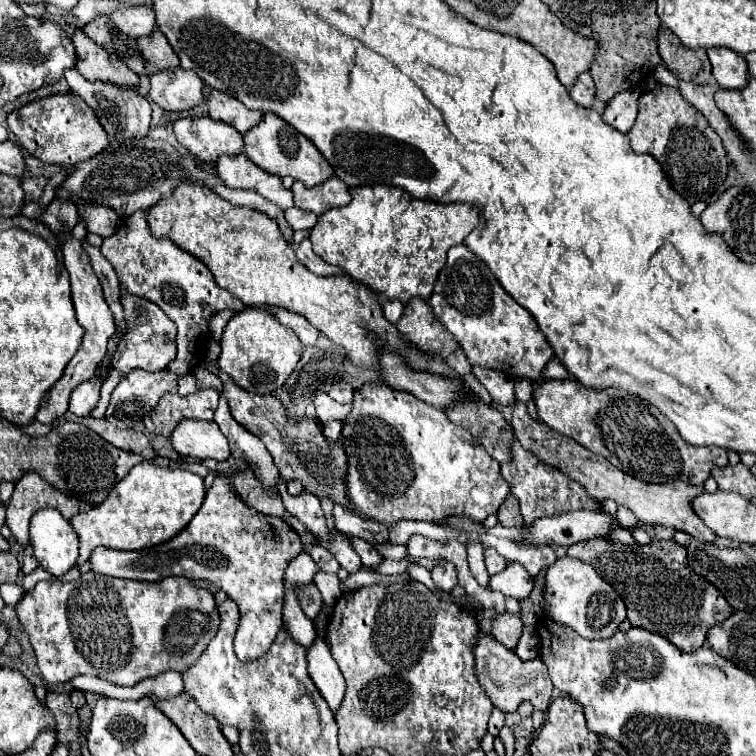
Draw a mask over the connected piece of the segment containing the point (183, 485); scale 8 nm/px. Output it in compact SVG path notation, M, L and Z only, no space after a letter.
M139 462L109 496L91 508L89 512L79 512L73 516L71 526L79 536L79 564L89 560L89 552L97 546L107 546L115 550L143 550L157 546L161 542L177 536L201 508L205 498L203 478L187 472L157 466L153 462Z

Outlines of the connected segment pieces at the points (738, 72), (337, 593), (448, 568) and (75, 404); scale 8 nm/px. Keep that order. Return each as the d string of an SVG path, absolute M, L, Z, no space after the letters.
M711 48L709 60L713 66L713 76L721 88L735 90L747 84L749 72L747 72L745 58L741 54L731 52L729 48Z
M319 570L313 578L313 582L317 584L317 588L321 590L321 595L325 605L333 605L337 602L337 599L343 594L339 588L339 578L337 574L331 574L331 572L323 572Z
M443 560L441 564L437 564L433 570L431 570L431 576L433 580L437 582L437 586L443 590L443 592L449 592L455 584L457 584L457 570L453 564L449 564L447 560Z
M95 376L91 380L81 382L69 398L69 412L77 414L77 416L89 416L89 412L95 408L97 400L99 400L99 390L101 390L101 380L97 380Z

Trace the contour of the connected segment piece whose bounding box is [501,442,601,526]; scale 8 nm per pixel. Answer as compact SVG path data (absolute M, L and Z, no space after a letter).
M513 442L513 460L501 464L501 476L509 482L511 494L519 500L523 520L529 526L537 518L553 516L553 514L561 514L561 512L571 512L571 510L597 512L597 510L601 510L601 504L597 500L593 500L579 482L575 482L561 470L557 470L549 464L543 464L537 456L533 456L533 452L521 448L517 442Z

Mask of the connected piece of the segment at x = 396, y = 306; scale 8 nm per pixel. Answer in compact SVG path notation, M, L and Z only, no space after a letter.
M385 300L383 314L385 314L385 318L389 318L389 322L397 324L401 318L401 312L403 312L403 304L399 300Z

